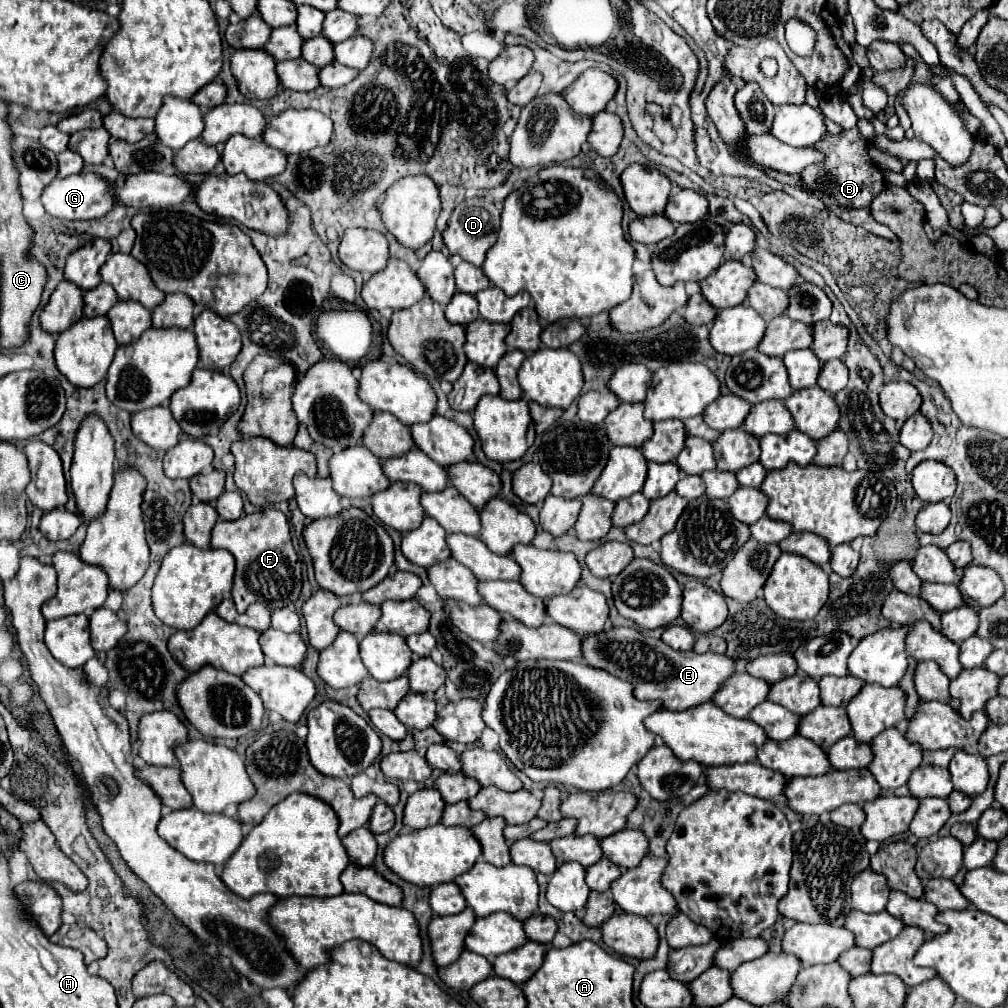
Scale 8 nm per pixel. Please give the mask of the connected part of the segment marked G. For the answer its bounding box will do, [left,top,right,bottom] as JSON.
[43,174,117,220]

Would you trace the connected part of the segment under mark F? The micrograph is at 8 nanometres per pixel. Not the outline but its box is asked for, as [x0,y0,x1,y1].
[211,508,303,612]

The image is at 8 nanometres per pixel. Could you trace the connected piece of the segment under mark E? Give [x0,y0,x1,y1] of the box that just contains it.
[583,628,737,710]

